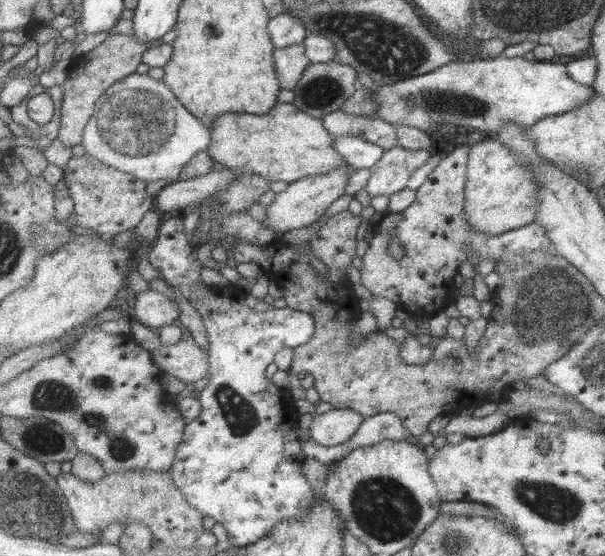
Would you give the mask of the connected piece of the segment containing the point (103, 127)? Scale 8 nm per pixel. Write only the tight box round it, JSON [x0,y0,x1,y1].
[82,73,212,184]

